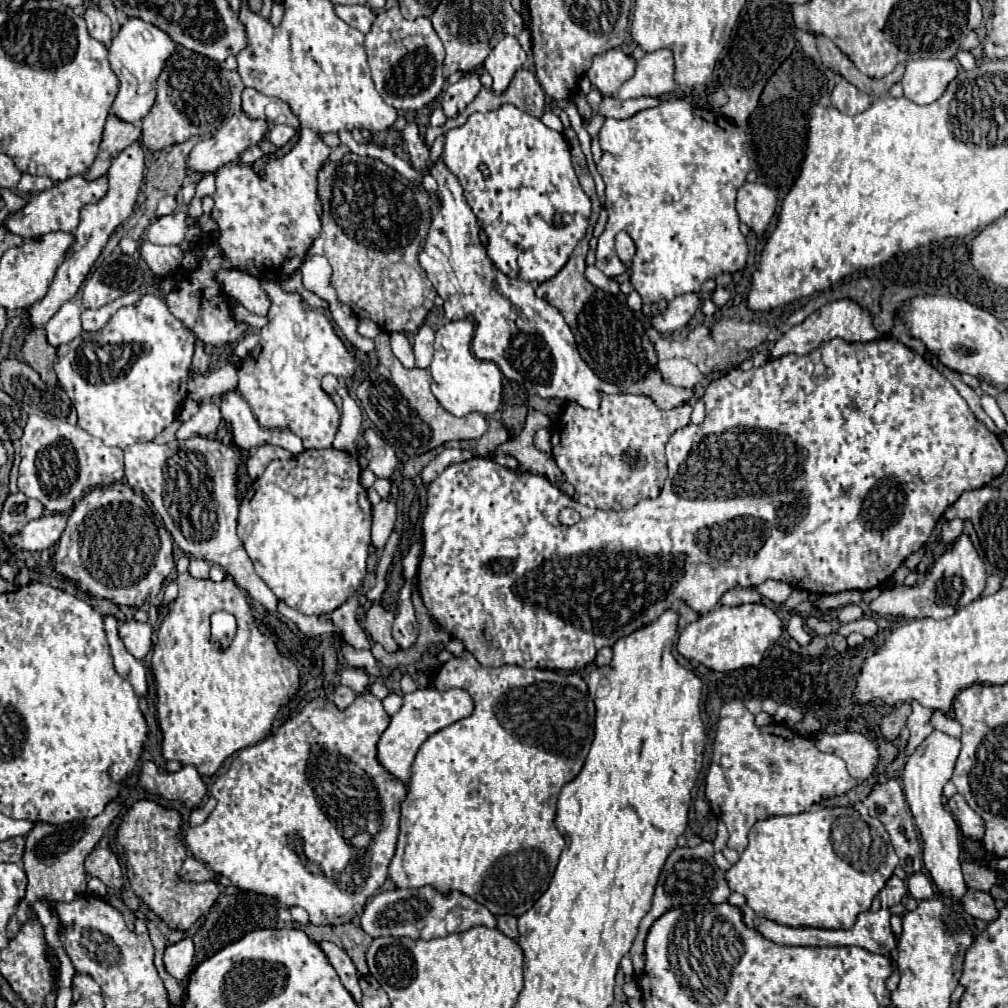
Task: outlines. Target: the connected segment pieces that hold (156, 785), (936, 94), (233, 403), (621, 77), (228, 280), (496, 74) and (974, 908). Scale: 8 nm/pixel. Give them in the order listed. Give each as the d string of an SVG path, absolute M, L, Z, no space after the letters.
M145 761L139 771L137 789L143 789L151 795L159 795L167 801L181 801L187 809L197 809L203 803L203 797L207 793L207 787L195 767L187 765L181 769L181 773L157 773L155 763Z
M917 59L909 61L905 75L901 79L903 95L917 103L927 105L937 101L951 79L957 75L955 61L943 61L943 59Z
M227 391L221 397L221 415L231 423L233 441L241 449L251 449L261 443L269 443L271 433L263 431L257 423L249 403L239 391Z
M613 49L593 59L587 77L603 95L615 95L621 83L629 79L633 71L635 71L635 59L625 55L621 49Z
M223 269L217 273L217 281L223 285L223 291L245 305L247 311L255 315L265 315L269 311L269 299L255 277L237 269Z
M505 35L493 47L493 51L487 55L487 59L483 63L485 71L493 77L493 93L505 91L505 87L513 79L515 71L521 69L525 59L527 59L527 55L525 55L523 47L519 45L517 37L513 37L513 35Z
M967 889L963 901L961 901L963 909L975 917L975 919L983 919L983 921L993 921L999 917L999 911L995 907L995 899L991 897L989 891L977 891L977 889Z

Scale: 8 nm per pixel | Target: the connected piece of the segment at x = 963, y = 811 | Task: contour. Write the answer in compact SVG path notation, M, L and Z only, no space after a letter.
M955 793L949 801L947 801L955 821L959 823L959 829L961 833L967 837L967 839L975 839L975 841L981 841L983 835L985 835L985 821L983 817L979 817L963 799L963 795Z

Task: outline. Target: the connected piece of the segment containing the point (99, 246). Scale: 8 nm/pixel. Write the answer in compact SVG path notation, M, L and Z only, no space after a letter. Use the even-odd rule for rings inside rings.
M139 143L129 145L125 151L121 151L113 159L113 163L109 167L109 173L107 173L109 189L107 189L105 197L95 201L95 203L89 203L89 205L85 205L81 209L79 225L73 231L75 243L69 247L69 251L65 255L65 261L59 265L59 269L55 273L55 281L51 283L47 295L31 307L31 323L35 327L45 325L57 313L57 309L63 303L67 303L67 301L71 301L75 297L77 289L81 287L81 283L89 275L89 269L93 267L93 263L101 255L103 247L107 245L107 239L111 237L111 233L117 229L117 225L121 225L133 213L135 201L137 201L137 193L139 193L141 183L143 183L143 169L145 169L145 165L143 165L143 151L141 151Z

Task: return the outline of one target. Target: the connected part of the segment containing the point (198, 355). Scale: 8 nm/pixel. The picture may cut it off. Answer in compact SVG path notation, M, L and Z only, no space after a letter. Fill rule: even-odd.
M199 345L199 347L195 347L195 355L193 355L193 371L207 373L207 369L209 369L209 359L207 359L203 347Z

